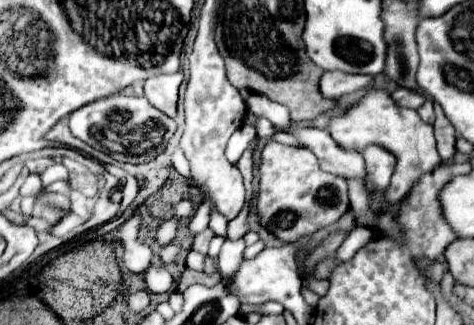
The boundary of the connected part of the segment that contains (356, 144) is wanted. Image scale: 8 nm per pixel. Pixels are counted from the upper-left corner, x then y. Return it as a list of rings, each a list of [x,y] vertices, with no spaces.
[[[367,88],[365,96],[355,106],[351,106],[347,112],[343,112],[339,116],[331,116],[327,130],[329,130],[331,138],[345,150],[361,152],[367,146],[377,144],[377,146],[389,150],[397,158],[391,184],[385,188],[385,192],[381,196],[383,206],[379,210],[375,210],[375,222],[379,222],[381,210],[385,210],[385,204],[391,206],[391,204],[399,202],[405,196],[405,190],[409,190],[409,186],[413,186],[413,182],[421,174],[425,174],[425,170],[433,170],[433,166],[437,166],[437,162],[441,162],[437,148],[435,148],[433,126],[423,122],[419,118],[417,110],[397,106],[395,100],[391,98],[391,92],[385,88]]]

